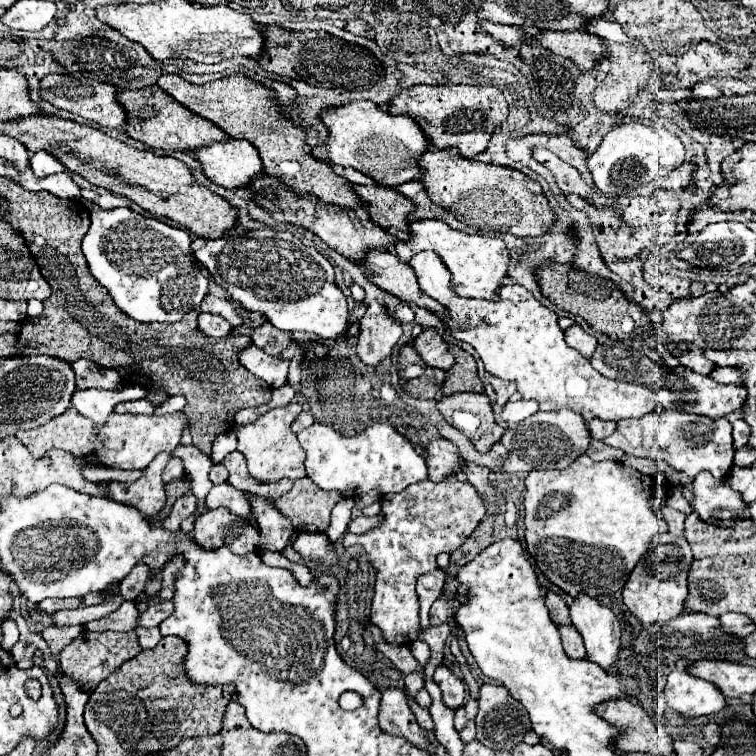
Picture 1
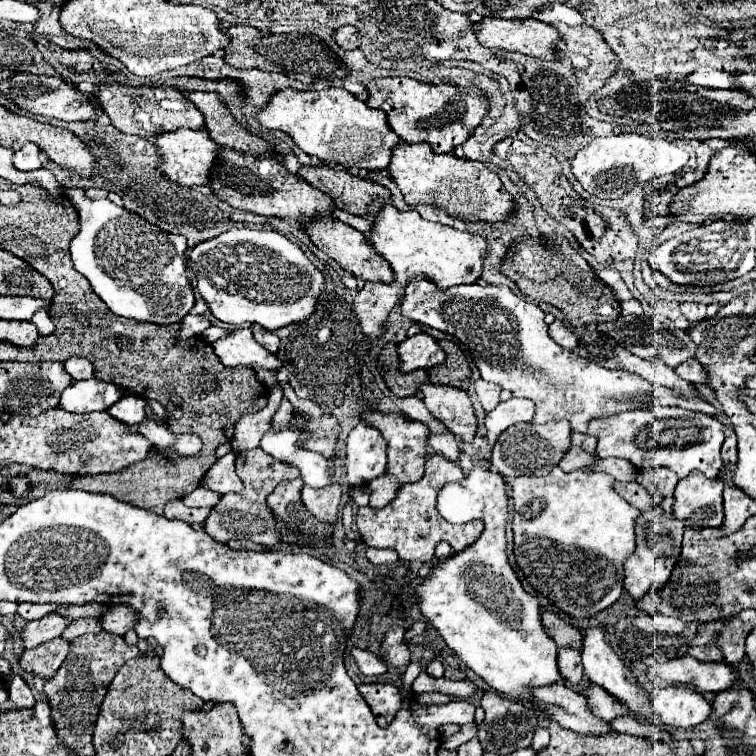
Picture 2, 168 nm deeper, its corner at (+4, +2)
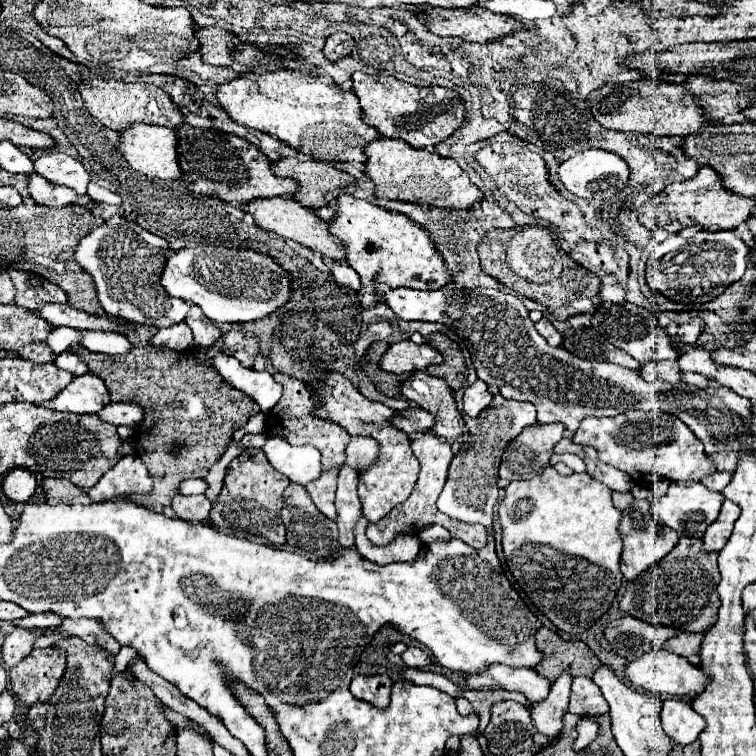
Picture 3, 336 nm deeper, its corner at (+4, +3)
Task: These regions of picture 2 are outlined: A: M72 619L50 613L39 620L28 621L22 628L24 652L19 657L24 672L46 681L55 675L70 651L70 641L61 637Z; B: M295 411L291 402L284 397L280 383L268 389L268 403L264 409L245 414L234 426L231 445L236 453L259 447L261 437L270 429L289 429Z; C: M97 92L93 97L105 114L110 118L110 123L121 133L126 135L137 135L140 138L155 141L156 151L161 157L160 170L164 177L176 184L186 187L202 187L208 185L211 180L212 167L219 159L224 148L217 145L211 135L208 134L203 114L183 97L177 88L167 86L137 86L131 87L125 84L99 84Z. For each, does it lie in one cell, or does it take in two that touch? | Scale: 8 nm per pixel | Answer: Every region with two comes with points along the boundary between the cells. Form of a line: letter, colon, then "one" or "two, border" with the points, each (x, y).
A: two, border (60, 637), (55, 637), (43, 641), (34, 647), (24, 649)
B: two, border (283, 396), (270, 418), (271, 428)
C: two, border (206, 129), (181, 127), (158, 134), (153, 140)

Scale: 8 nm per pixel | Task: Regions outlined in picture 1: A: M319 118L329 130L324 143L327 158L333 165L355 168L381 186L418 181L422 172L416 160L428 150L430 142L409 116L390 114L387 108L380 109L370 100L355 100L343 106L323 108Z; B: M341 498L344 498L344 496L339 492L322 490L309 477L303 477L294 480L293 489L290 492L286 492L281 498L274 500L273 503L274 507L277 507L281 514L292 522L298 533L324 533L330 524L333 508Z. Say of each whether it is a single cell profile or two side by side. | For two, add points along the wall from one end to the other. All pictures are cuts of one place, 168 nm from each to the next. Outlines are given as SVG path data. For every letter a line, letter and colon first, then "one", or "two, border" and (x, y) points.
A: one
B: one

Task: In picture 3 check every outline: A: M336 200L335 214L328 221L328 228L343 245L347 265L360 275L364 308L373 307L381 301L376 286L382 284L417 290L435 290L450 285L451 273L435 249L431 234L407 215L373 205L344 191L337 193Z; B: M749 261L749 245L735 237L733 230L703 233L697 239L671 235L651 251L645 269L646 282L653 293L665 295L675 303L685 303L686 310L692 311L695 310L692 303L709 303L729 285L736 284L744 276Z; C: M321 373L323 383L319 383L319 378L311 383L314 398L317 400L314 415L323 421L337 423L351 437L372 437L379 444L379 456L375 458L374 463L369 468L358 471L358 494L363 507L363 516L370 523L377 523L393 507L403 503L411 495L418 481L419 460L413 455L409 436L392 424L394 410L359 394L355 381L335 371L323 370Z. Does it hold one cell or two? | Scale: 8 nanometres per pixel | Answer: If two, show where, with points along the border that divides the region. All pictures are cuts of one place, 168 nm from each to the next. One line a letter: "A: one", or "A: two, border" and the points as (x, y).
A: one
B: one
C: one

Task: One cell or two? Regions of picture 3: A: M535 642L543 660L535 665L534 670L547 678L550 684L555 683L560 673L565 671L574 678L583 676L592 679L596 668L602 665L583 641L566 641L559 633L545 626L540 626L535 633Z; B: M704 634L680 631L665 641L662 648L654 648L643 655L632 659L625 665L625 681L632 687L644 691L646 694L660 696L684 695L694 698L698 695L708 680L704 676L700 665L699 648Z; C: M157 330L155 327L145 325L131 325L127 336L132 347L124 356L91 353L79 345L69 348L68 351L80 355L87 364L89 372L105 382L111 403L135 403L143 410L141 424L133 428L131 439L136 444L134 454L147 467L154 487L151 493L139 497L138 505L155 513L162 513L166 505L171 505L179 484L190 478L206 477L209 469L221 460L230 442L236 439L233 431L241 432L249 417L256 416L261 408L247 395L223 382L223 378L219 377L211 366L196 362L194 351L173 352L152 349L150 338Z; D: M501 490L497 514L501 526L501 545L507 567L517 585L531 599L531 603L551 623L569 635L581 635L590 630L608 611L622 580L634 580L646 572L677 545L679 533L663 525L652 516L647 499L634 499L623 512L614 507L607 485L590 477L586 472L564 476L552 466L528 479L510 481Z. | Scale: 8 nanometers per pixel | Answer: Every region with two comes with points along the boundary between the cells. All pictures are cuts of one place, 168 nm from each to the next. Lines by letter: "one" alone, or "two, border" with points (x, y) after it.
A: one
B: two, border (661, 648), (679, 654), (697, 666)
C: one
D: two, border (622, 512), (618, 521), (617, 532), (622, 546), (619, 569), (623, 578)

